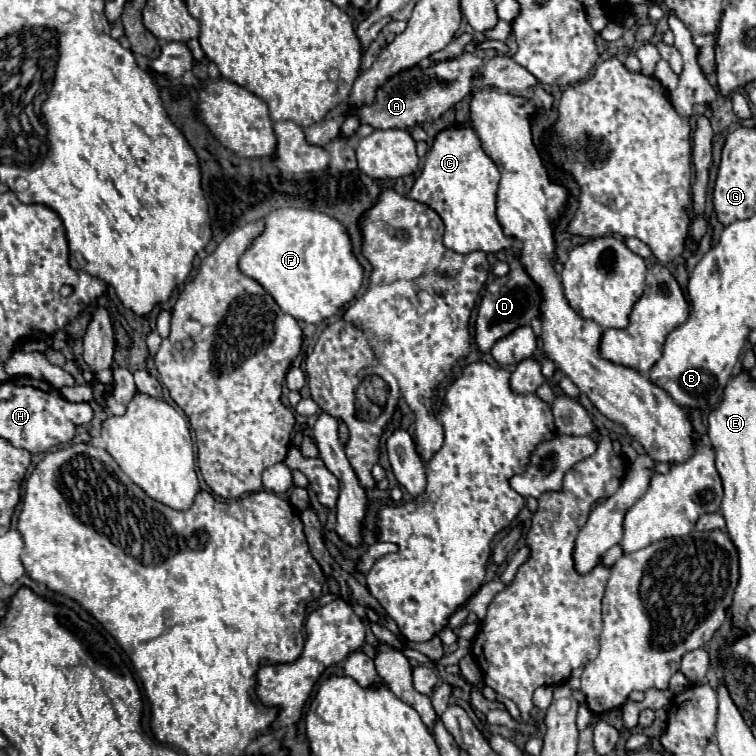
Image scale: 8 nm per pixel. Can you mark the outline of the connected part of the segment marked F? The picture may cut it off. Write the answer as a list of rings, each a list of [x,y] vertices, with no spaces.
[[[276,208],[264,218],[264,232],[252,240],[250,248],[242,254],[238,268],[242,274],[254,278],[286,314],[296,320],[318,324],[334,316],[340,306],[356,296],[362,286],[362,267],[366,279],[372,271],[362,255],[361,232],[356,240],[358,248],[352,238],[351,241],[352,246],[344,226],[322,212]]]

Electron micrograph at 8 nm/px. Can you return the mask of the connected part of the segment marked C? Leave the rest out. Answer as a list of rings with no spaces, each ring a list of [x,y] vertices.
[[[456,124],[456,126],[450,126],[450,128],[436,134],[436,138],[434,138],[434,142],[426,154],[420,176],[416,178],[412,186],[410,198],[426,204],[438,212],[438,216],[442,218],[442,222],[446,226],[446,232],[444,232],[444,246],[446,248],[450,248],[458,254],[468,254],[474,250],[498,252],[498,250],[508,248],[512,244],[512,240],[502,234],[502,228],[496,220],[498,184],[500,184],[500,172],[498,172],[496,164],[492,162],[492,158],[484,152],[478,134],[468,126]]]

